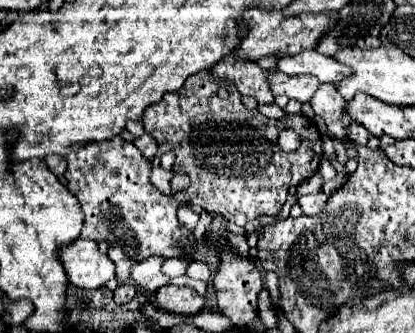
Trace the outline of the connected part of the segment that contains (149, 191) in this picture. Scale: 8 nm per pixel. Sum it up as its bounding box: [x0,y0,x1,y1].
[67,137,219,283]

